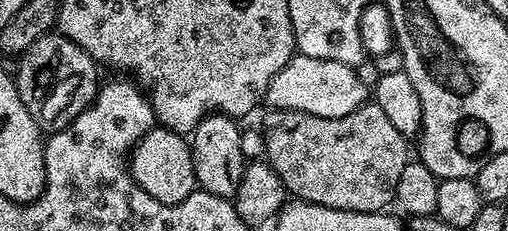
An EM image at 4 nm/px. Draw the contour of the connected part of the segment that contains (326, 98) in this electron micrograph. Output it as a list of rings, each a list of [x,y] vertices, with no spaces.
[[[295,55],[289,60],[287,67],[283,67],[283,71],[279,71],[275,79],[271,79],[269,90],[265,92],[264,104],[269,105],[270,110],[294,109],[323,119],[339,119],[361,108],[370,97],[370,86],[359,79],[354,66]]]

